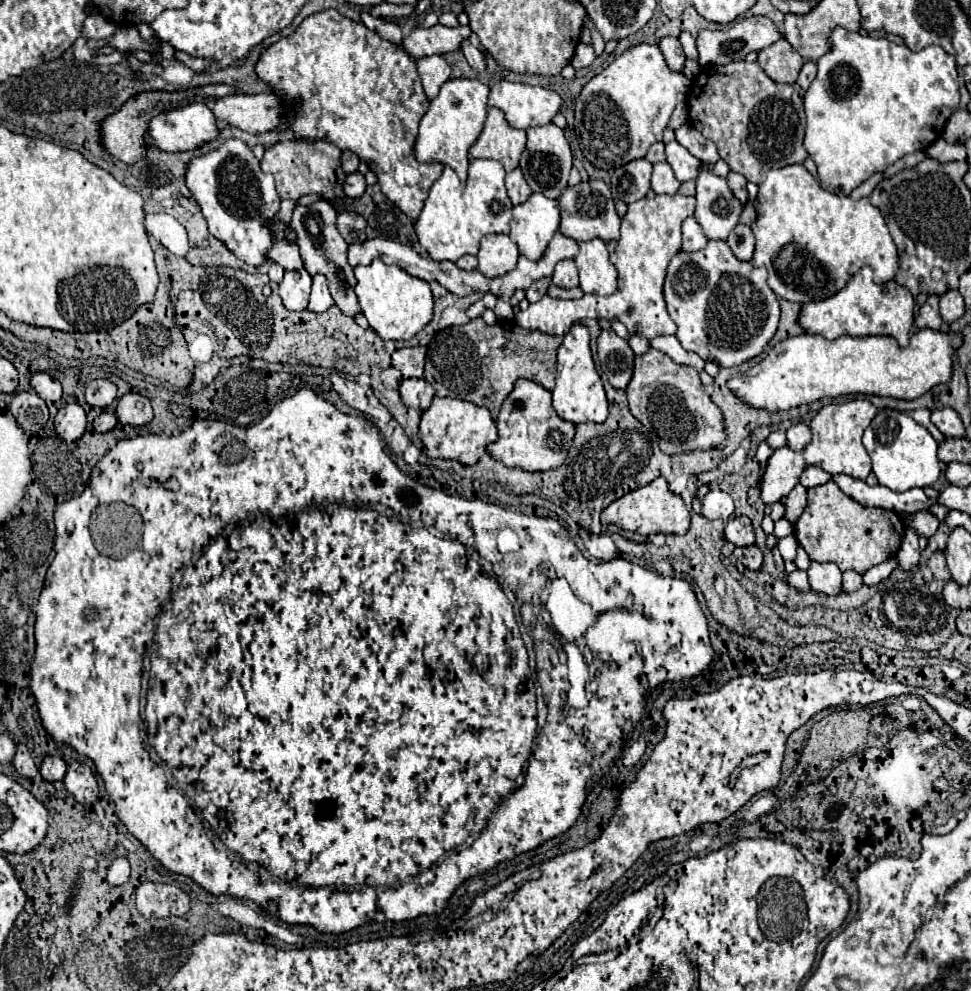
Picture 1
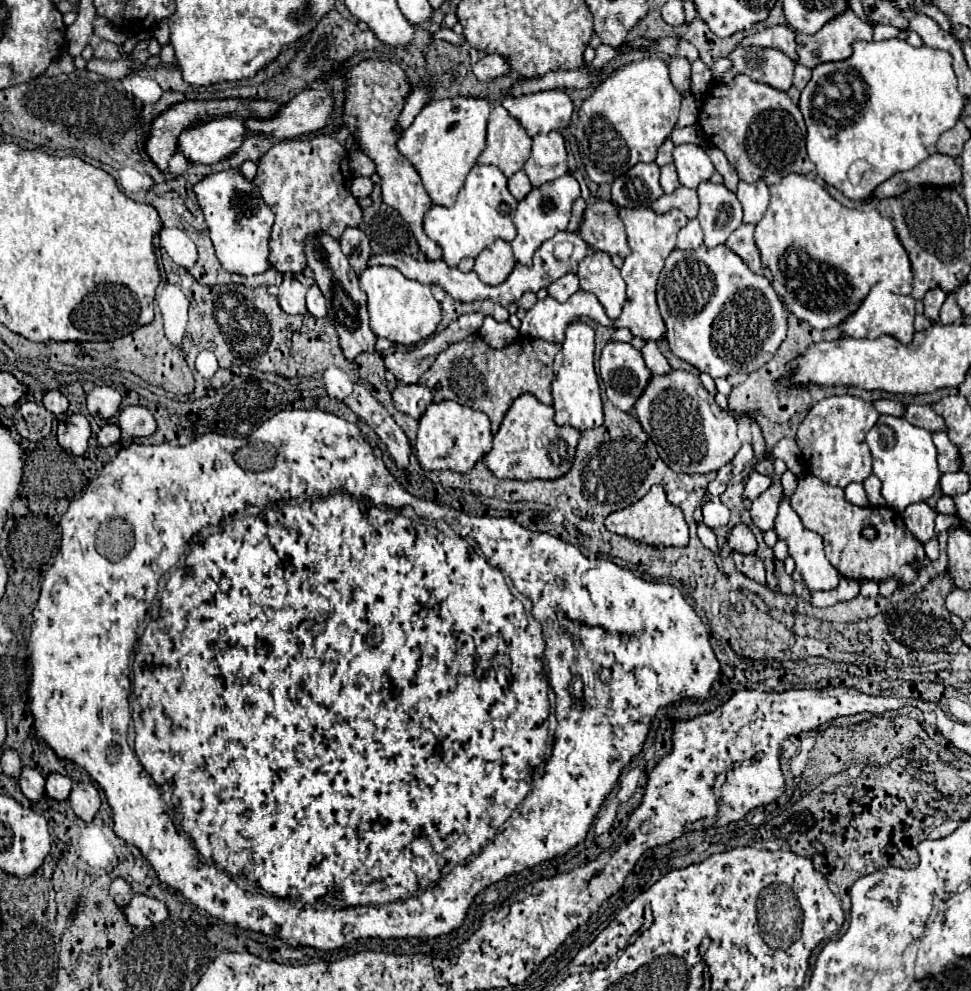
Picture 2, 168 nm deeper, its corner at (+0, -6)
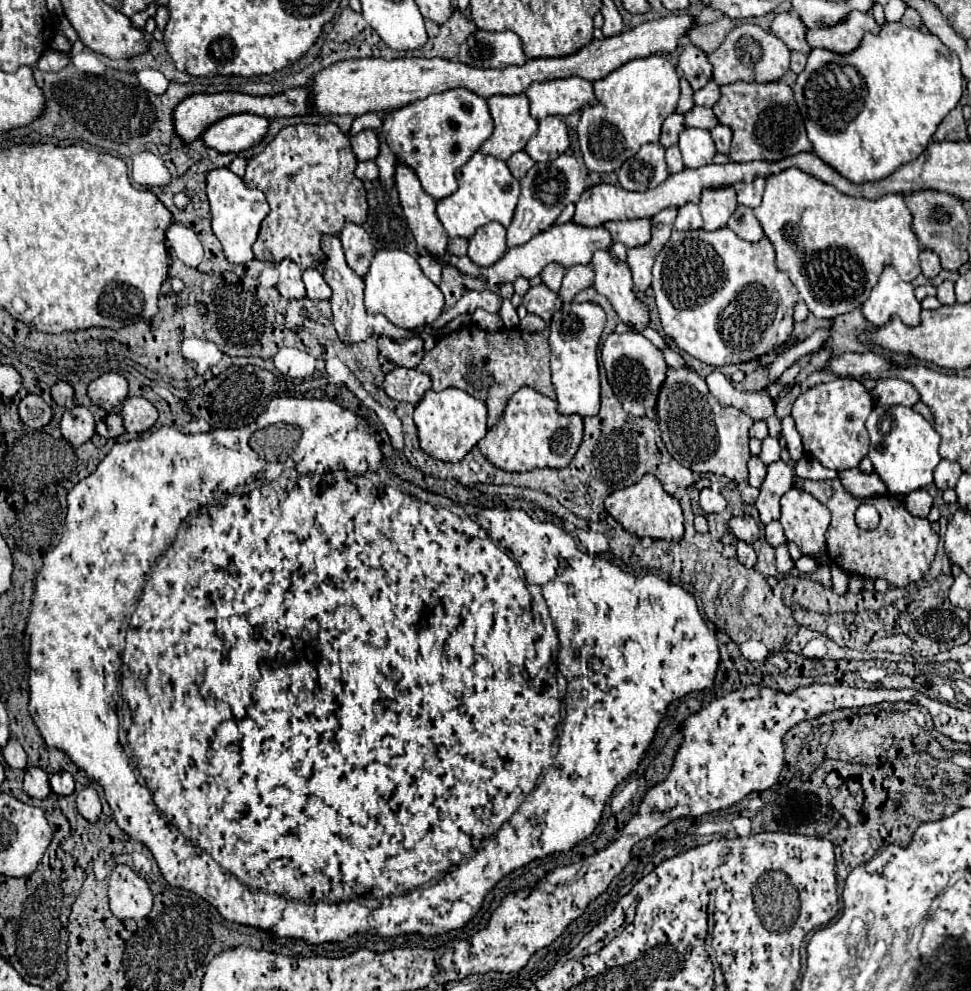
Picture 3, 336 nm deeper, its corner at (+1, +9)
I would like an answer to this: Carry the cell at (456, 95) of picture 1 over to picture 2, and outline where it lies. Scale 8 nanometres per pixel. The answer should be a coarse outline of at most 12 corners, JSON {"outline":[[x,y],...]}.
{"outline":[[490,102],[426,104],[398,150],[452,206],[486,146]]}

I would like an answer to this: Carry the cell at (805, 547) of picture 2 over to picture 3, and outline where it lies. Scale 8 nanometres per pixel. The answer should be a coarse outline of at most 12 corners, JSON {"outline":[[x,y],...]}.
{"outline":[[803,489],[781,497],[781,525],[809,557],[825,555],[829,509]]}

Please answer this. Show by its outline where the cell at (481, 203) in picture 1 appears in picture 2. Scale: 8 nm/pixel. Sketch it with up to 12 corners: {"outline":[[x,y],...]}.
{"outline":[[476,164],[454,206],[430,206],[428,238],[458,266],[514,240],[516,198]]}

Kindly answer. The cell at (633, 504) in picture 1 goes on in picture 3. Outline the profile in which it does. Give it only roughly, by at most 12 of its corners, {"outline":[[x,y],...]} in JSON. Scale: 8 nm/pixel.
{"outline":[[655,475],[613,491],[605,509],[627,533],[679,541],[683,511]]}

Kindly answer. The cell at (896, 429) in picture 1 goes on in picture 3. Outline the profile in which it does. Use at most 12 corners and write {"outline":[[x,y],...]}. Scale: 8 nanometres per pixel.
{"outline":[[873,407],[869,459],[889,493],[933,481],[941,437],[911,407]]}

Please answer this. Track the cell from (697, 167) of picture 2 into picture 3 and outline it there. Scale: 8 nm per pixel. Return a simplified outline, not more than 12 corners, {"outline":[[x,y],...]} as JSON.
{"outline":[[685,129],[679,135],[689,169],[713,163],[711,133]]}

